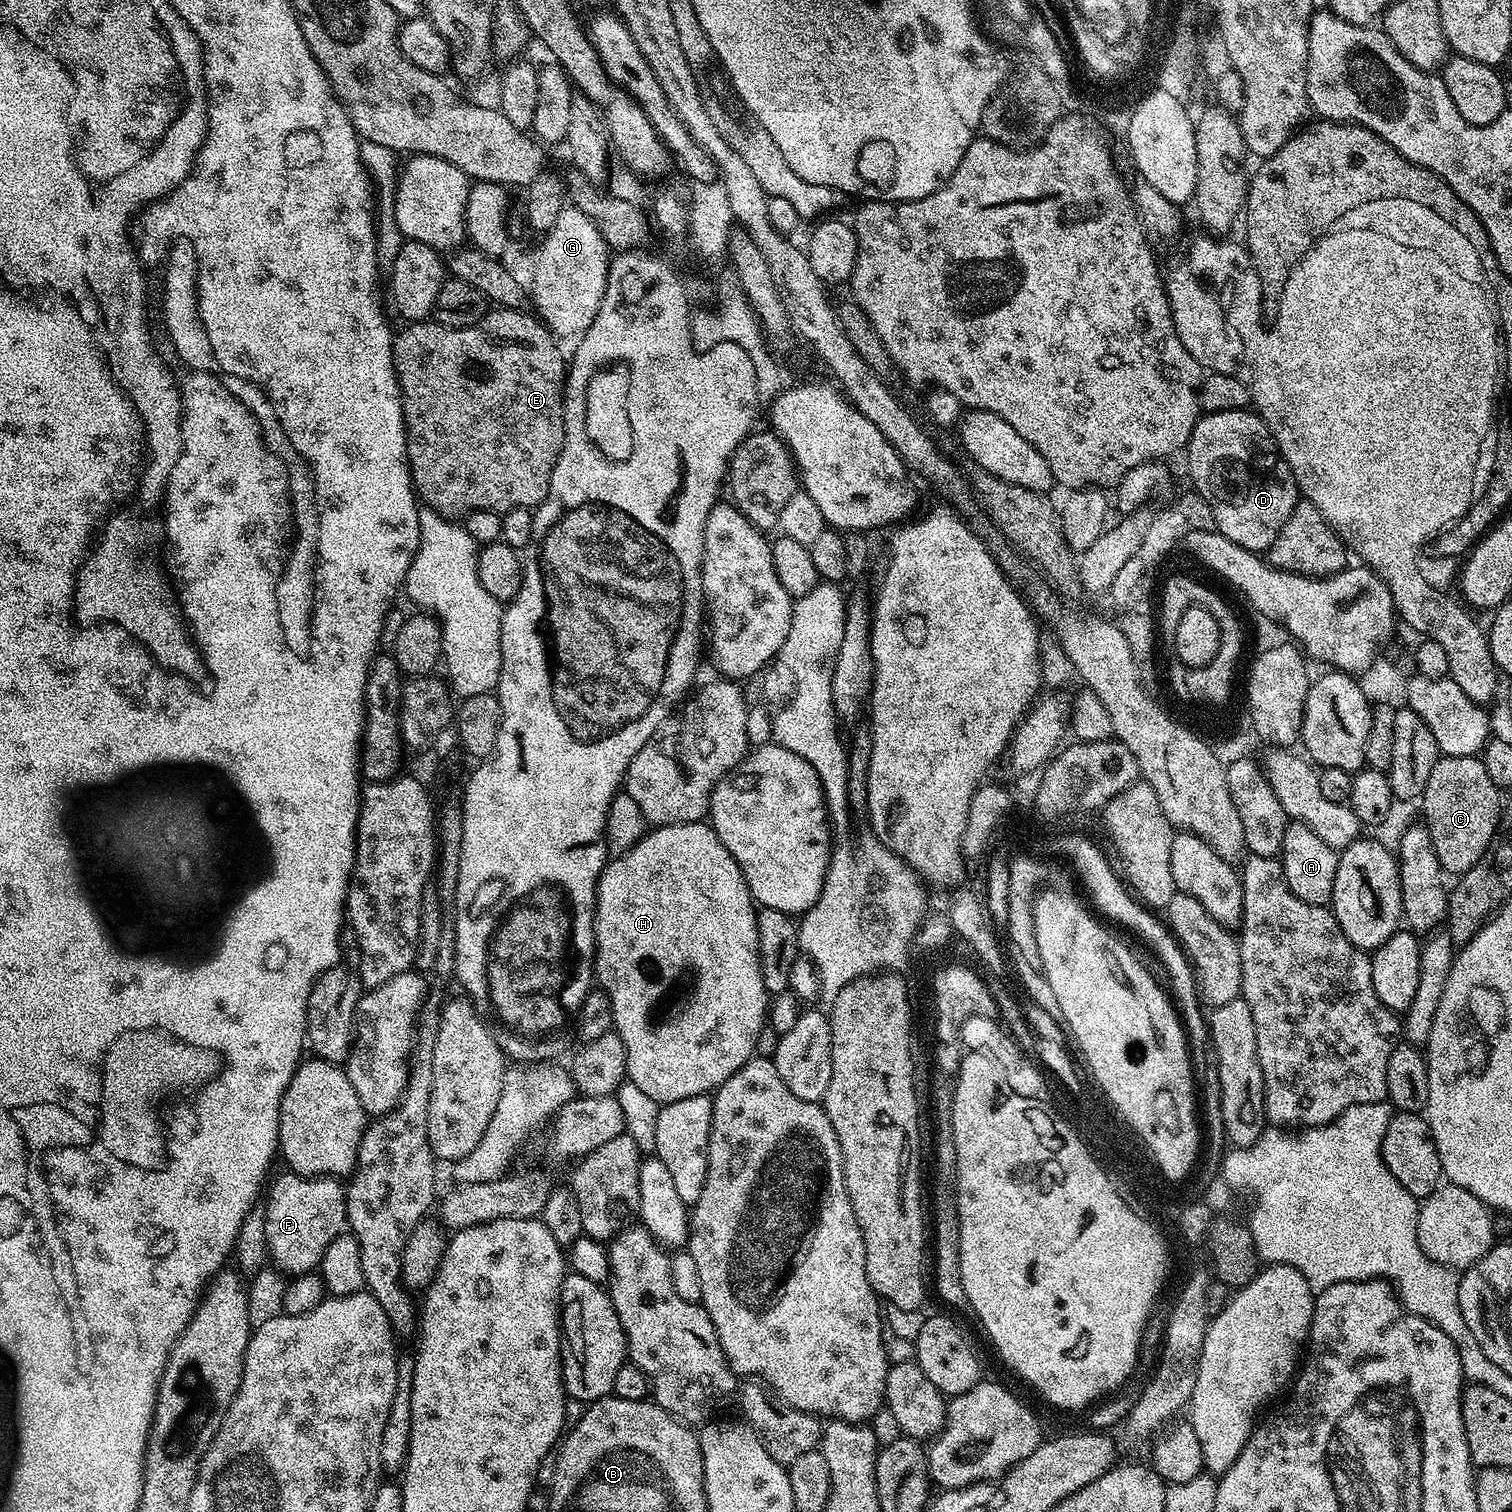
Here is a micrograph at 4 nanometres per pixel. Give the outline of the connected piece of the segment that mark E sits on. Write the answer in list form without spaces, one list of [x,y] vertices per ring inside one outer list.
[[[493,307],[491,310],[485,311],[484,317],[476,324],[467,324],[464,328],[447,328],[441,324],[433,322],[431,319],[417,320],[408,322],[403,325],[404,329],[395,333],[392,341],[392,361],[394,362],[394,370],[396,372],[396,381],[400,384],[400,395],[402,397],[400,405],[404,411],[404,436],[408,440],[408,470],[412,473],[412,486],[416,490],[416,495],[427,507],[433,508],[439,512],[441,516],[449,518],[463,518],[469,512],[474,510],[490,510],[491,512],[505,513],[511,508],[531,508],[533,510],[539,508],[541,502],[546,498],[548,487],[550,486],[550,478],[554,466],[558,462],[560,452],[564,449],[564,377],[566,375],[566,356],[560,353],[557,337],[549,332],[547,327],[535,315],[527,316],[524,310],[520,308],[502,308]]]

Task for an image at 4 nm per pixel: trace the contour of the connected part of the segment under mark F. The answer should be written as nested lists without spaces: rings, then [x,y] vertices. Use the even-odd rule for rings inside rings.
[[[285,1171],[285,1176],[280,1176],[267,1189],[268,1204],[263,1205],[266,1218],[266,1242],[271,1263],[281,1273],[289,1277],[300,1276],[304,1273],[319,1269],[320,1260],[326,1254],[326,1246],[334,1242],[345,1231],[348,1223],[346,1214],[346,1192],[341,1181],[326,1176],[298,1176],[295,1172]]]

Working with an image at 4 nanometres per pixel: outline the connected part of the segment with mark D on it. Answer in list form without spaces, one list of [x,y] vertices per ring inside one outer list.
[[[1243,408],[1201,415],[1188,439],[1186,455],[1188,472],[1192,475],[1191,487],[1202,494],[1206,502],[1210,502],[1210,510],[1214,510],[1216,531],[1246,550],[1257,554],[1267,553],[1274,538],[1278,538],[1282,526],[1286,526],[1286,518],[1290,518],[1302,493],[1263,417],[1255,411]]]

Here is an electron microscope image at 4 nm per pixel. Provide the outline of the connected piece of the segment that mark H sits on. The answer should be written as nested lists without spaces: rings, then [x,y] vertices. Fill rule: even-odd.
[[[704,822],[694,824],[665,824],[651,829],[643,838],[622,856],[609,859],[604,873],[596,883],[596,906],[592,913],[592,925],[596,935],[594,976],[600,979],[599,987],[609,996],[612,1007],[614,1031],[624,1044],[628,1055],[627,1079],[648,1094],[660,1106],[673,1104],[682,1098],[715,1093],[720,1085],[744,1064],[753,1059],[759,1030],[766,1023],[770,1003],[769,993],[764,990],[760,951],[758,950],[758,926],[756,925],[757,905],[748,891],[738,862],[722,846],[718,834]]]

